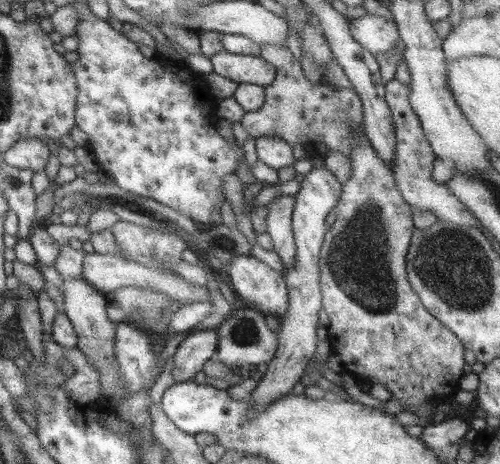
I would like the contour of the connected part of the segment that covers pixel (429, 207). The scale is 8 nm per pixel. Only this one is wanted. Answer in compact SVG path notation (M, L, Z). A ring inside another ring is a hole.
M396 79L384 82L384 86L385 102L391 113L396 138L395 154L389 170L392 176L394 176L398 192L400 192L406 204L409 204L411 208L416 208L419 211L430 211L437 221L477 228L472 212L450 192L450 188L446 188L444 183L436 183L430 176L436 157L432 153L431 147L421 130L419 121L408 103L409 86L402 84L402 82Z

